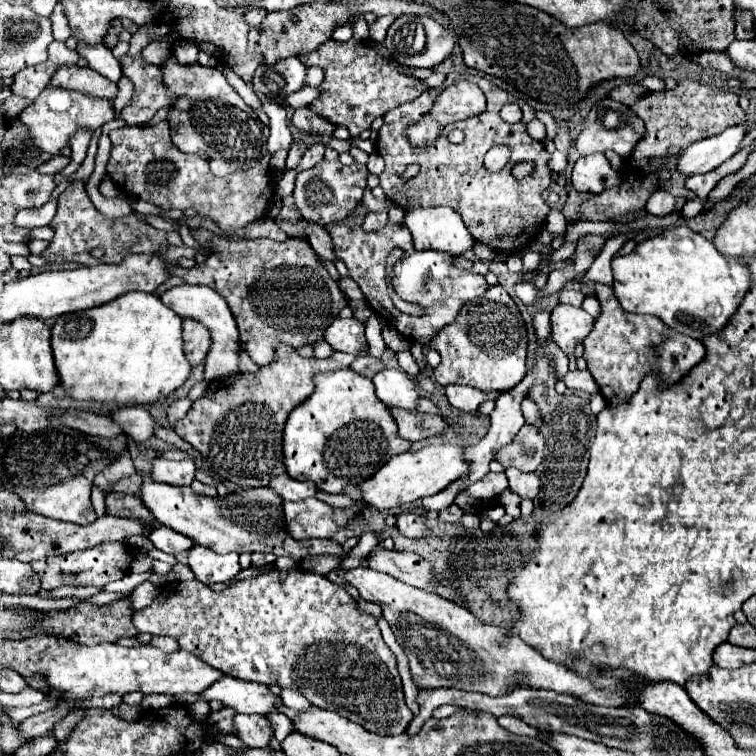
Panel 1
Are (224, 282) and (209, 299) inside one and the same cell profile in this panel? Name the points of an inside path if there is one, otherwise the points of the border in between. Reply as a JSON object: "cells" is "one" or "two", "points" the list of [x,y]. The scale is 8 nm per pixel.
{"cells":"two","points":[[185,283],[188,285],[209,286],[209,288],[213,288],[215,292],[218,292],[225,298],[239,329],[242,349]]}

